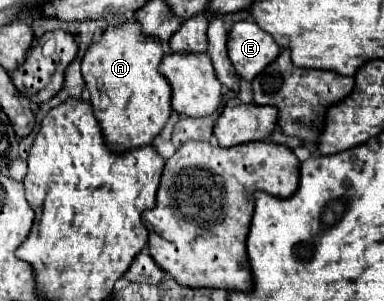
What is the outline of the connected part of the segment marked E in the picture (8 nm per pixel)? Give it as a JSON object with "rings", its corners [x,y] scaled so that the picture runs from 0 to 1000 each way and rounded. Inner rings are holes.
{"rings":[[[622,70],[602,90],[591,163],[617,249],[638,269],[659,269],[732,176],[716,130],[659,70]]]}

